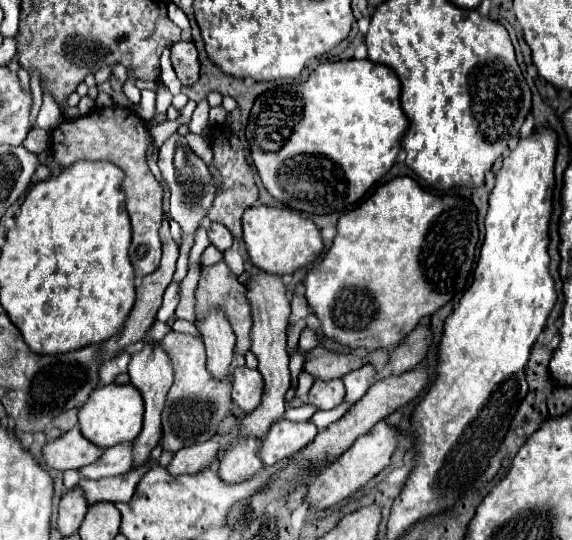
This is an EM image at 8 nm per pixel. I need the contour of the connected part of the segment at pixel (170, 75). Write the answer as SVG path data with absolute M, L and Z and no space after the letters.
M170 48L164 50L160 62L162 62L162 76L160 76L160 80L168 86L168 84L176 78L176 74L174 74L174 70L172 70L172 64L170 64Z

